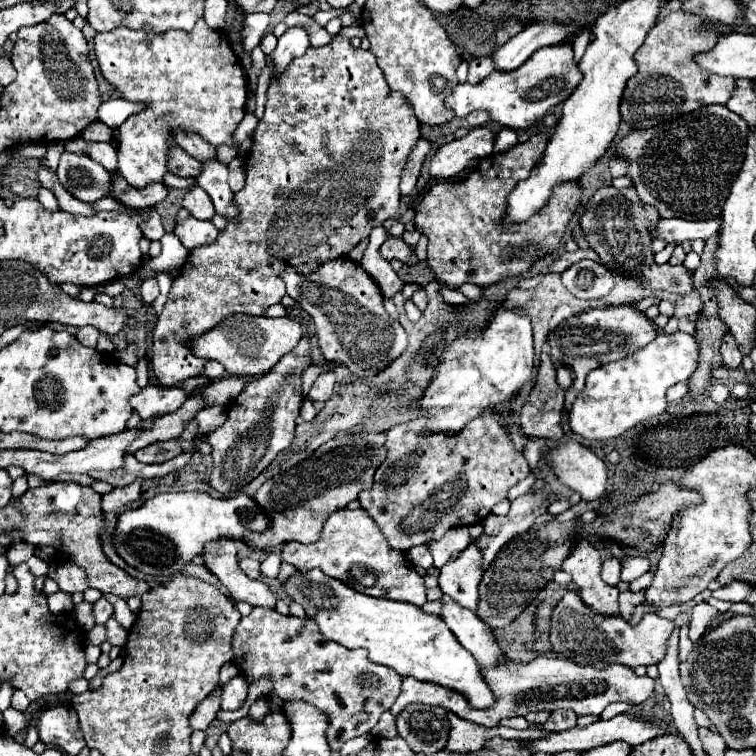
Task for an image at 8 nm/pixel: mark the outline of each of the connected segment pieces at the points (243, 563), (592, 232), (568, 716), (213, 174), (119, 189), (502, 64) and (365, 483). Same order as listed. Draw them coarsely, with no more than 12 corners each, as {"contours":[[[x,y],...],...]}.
{"contours":[[[245,557],[239,567],[251,577],[259,579],[259,561]],[[601,187],[579,219],[601,263],[649,291],[695,291],[685,265],[657,265],[655,207]],[[559,709],[541,729],[565,731],[575,727],[577,715]],[[205,163],[195,181],[209,193],[219,215],[237,217],[227,167]],[[111,173],[109,195],[129,209],[155,207],[167,197],[163,183],[133,189]],[[533,23],[493,51],[495,71],[515,71],[537,49],[561,27]],[[383,433],[335,437],[255,493],[257,549],[317,541],[373,485]]]}

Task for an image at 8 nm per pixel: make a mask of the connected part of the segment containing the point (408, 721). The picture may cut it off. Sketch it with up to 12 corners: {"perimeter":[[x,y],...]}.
{"perimeter":[[409,705],[399,737],[415,753],[437,753],[449,739],[447,709]]}

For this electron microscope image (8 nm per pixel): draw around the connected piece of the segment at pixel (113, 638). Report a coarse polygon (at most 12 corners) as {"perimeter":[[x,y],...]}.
{"perimeter":[[111,617],[107,627],[107,641],[123,647],[129,631]]}

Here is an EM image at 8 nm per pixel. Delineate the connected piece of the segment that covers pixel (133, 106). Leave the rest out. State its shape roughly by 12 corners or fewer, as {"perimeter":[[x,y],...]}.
{"perimeter":[[109,99],[99,107],[99,121],[117,129],[143,105]]}

